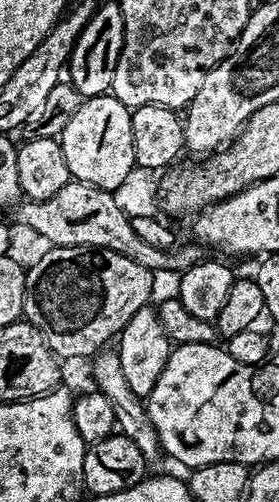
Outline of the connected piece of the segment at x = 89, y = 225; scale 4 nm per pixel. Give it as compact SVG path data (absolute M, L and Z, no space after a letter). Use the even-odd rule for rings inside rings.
M71 180L56 195L43 201L23 200L17 206L16 221L27 224L34 231L49 241L51 246L60 245L91 245L94 249L107 249L116 251L136 263L140 267L148 267L151 271L158 269L171 269L174 275L180 275L197 261L203 260L204 249L201 244L194 245L175 244L172 249L152 247L152 243L144 243L131 221L131 217L120 209L115 194L109 189L101 189L83 181Z

